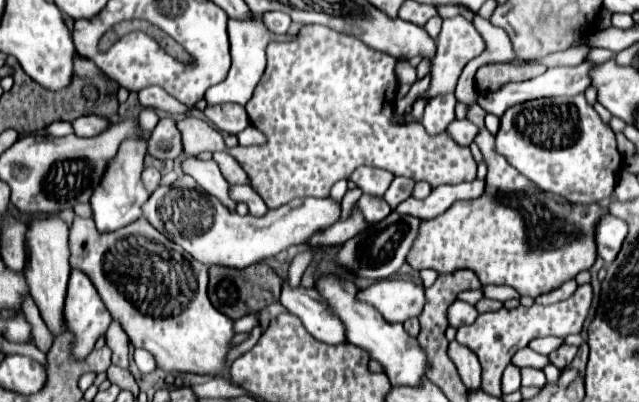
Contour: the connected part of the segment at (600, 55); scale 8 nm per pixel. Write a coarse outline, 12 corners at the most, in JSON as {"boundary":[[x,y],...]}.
{"boundary":[[593,48],[585,61],[604,63],[615,53],[604,48]]}

